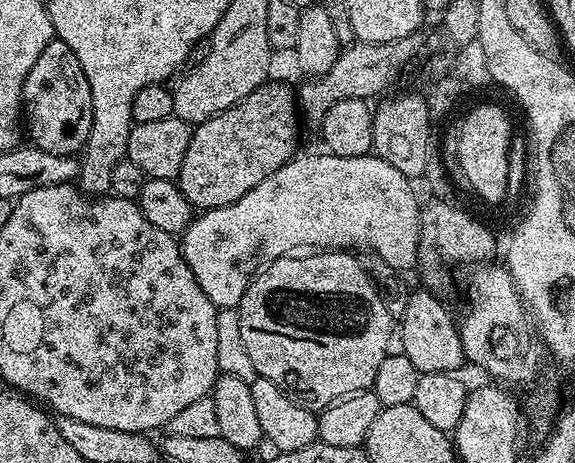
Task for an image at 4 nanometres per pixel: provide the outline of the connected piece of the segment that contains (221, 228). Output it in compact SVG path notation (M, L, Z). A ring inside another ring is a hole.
M327 152L319 153L308 154L305 158L293 157L291 162L278 168L278 172L266 176L266 180L262 180L262 184L258 184L258 188L246 192L246 196L242 196L242 200L234 200L234 204L226 204L222 208L197 213L193 217L192 223L184 229L182 249L186 264L190 268L190 272L194 272L194 278L198 280L202 292L206 292L206 296L210 296L210 300L217 308L239 307L246 288L252 283L254 275L261 269L262 264L274 262L278 258L291 255L293 252L303 251L305 248L311 248L316 252L322 250L371 252L376 255L377 259L390 264L390 268L394 268L397 272L405 272L404 270L410 269L412 265L414 267L417 265L420 256L420 212L422 206L419 201L416 203L416 194L412 191L413 183L407 176L398 172L398 168L394 168L394 164L386 164L386 160L377 158L375 153L366 156L334 156Z

